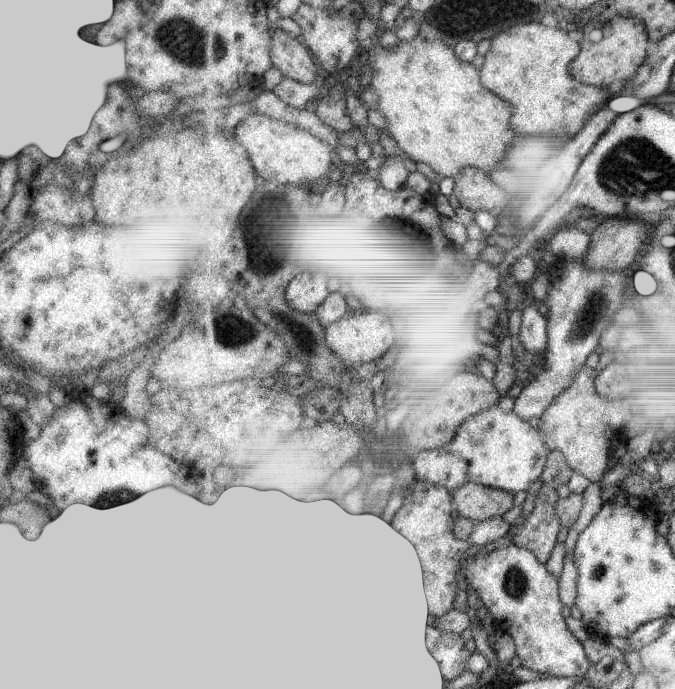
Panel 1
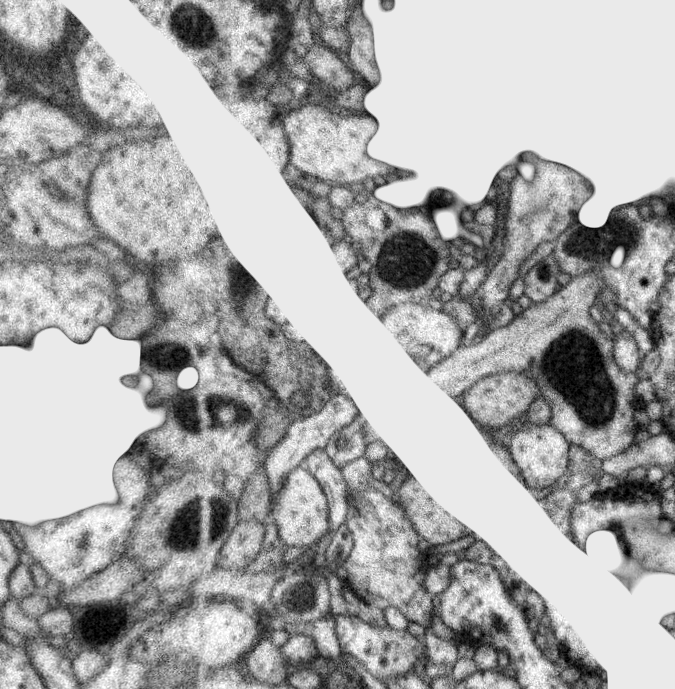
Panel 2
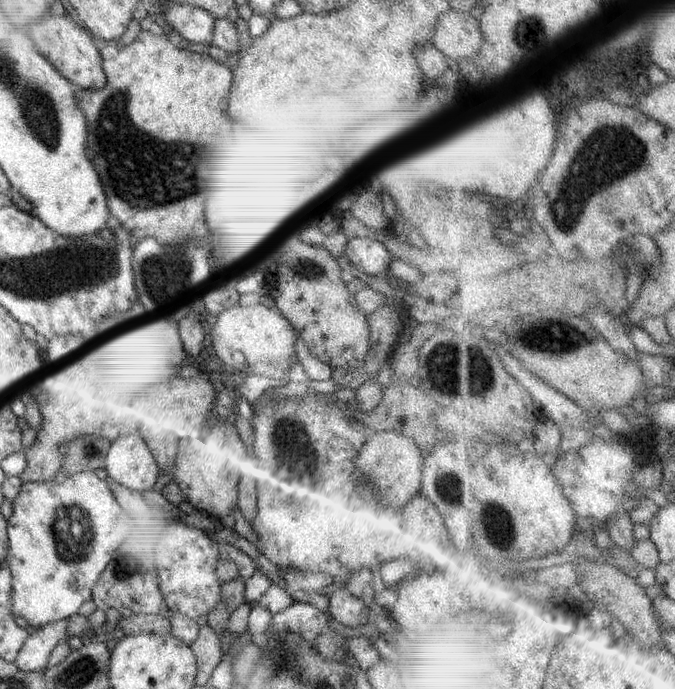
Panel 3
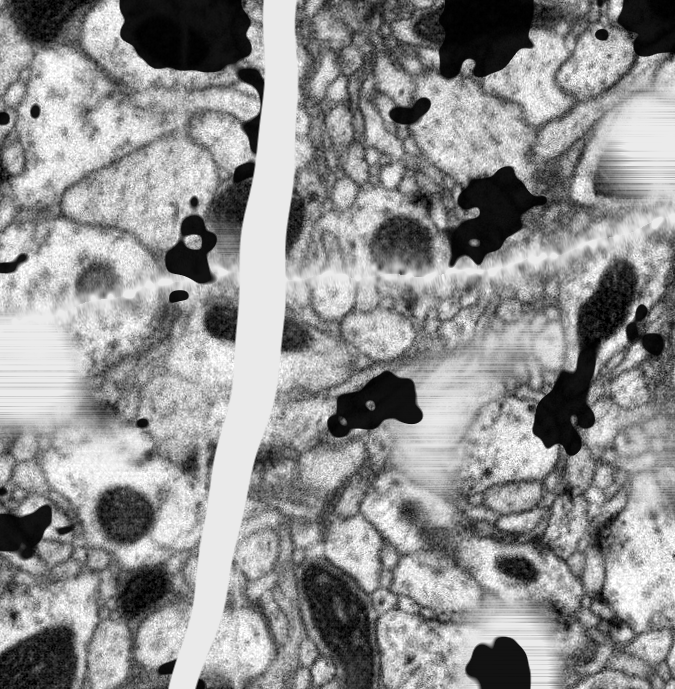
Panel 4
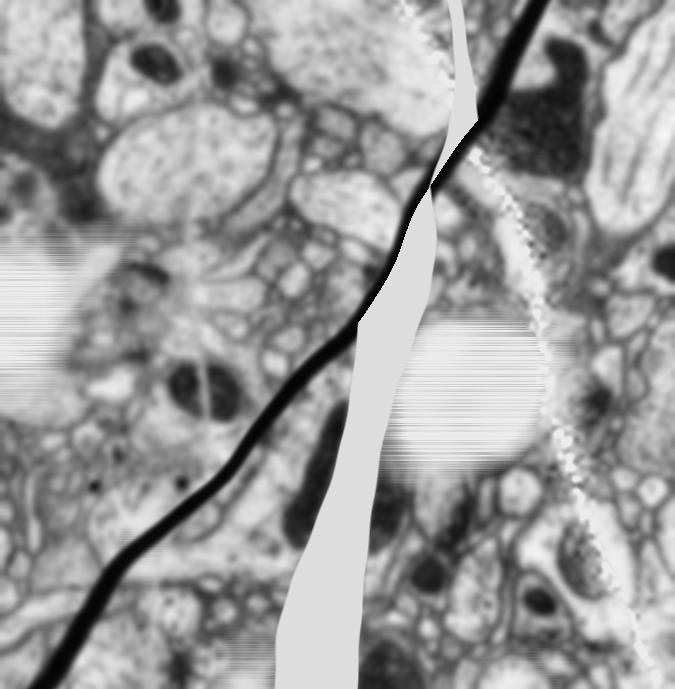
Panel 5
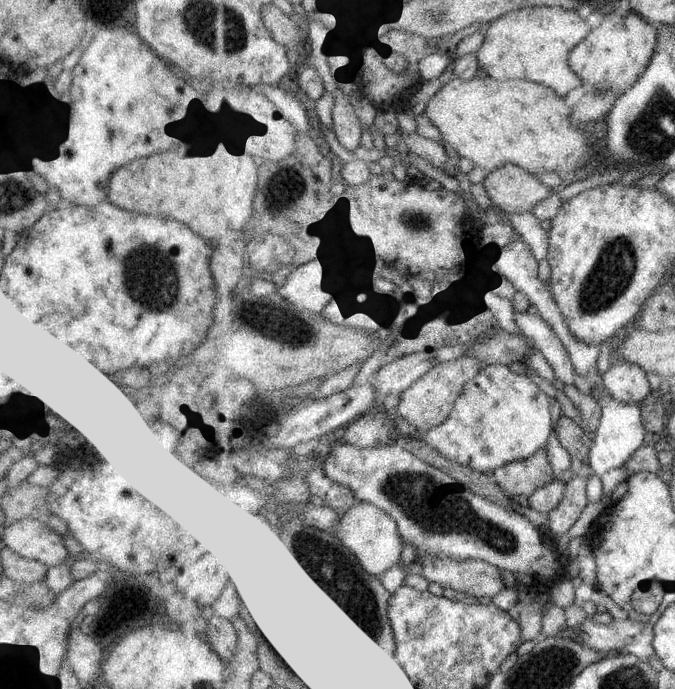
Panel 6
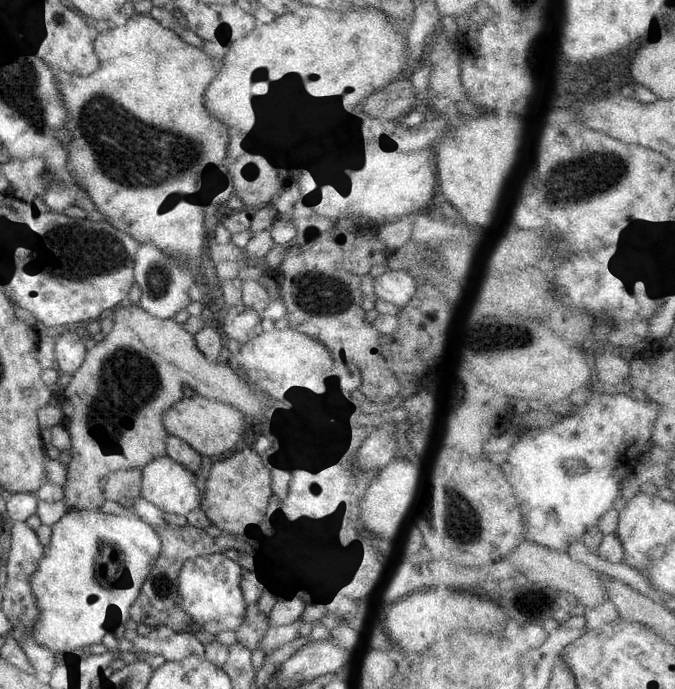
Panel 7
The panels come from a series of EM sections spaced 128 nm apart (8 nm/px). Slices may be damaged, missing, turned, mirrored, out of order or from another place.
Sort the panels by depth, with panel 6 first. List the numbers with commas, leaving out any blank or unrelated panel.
6, 4, 1, 2, 7, 3, 5

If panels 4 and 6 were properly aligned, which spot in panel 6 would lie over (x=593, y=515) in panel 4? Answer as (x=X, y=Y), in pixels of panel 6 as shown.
(x=585, y=503)

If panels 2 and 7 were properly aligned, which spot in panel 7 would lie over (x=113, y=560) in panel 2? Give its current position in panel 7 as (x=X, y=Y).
(x=515, y=536)

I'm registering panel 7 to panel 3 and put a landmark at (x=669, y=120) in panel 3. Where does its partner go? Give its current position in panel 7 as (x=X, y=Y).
(x=658, y=142)

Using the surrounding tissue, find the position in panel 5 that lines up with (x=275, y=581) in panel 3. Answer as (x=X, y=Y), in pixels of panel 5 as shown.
(x=400, y=607)

